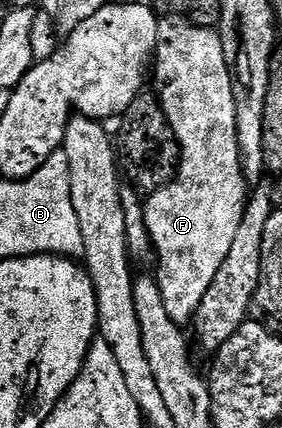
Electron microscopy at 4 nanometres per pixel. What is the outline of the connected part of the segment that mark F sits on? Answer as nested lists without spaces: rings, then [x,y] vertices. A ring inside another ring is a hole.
[[[163,16],[158,22],[158,47],[152,65],[152,85],[156,90],[162,114],[178,141],[180,160],[178,175],[162,189],[149,194],[144,201],[144,219],[150,241],[154,245],[158,274],[156,280],[164,308],[177,325],[189,326],[200,307],[220,263],[232,251],[232,239],[246,210],[248,178],[242,167],[242,152],[238,142],[238,94],[234,74],[226,61],[222,38],[214,29],[196,26],[185,16]]]

